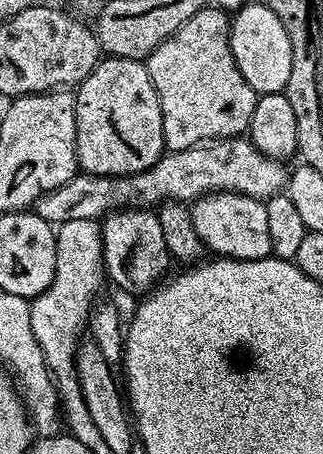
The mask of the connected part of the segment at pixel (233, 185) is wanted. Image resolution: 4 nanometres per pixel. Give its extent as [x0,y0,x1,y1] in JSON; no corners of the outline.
[33,136,289,225]

